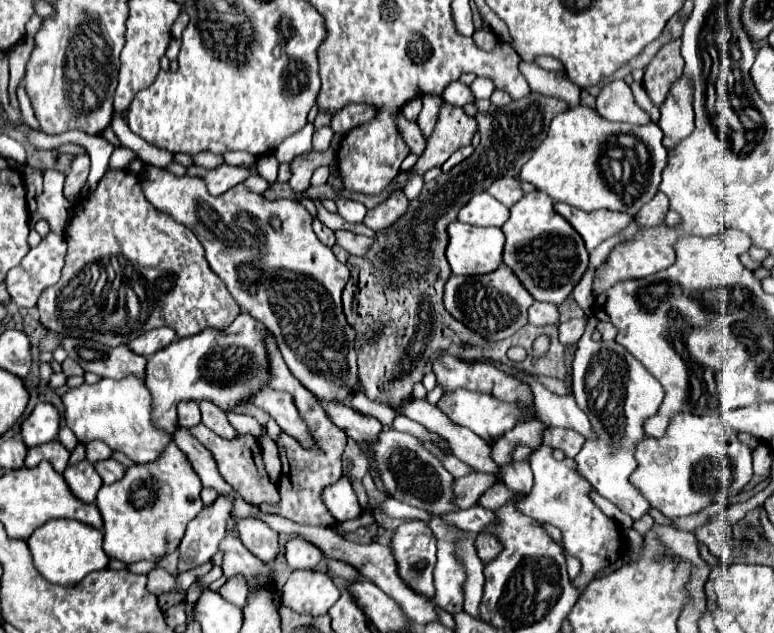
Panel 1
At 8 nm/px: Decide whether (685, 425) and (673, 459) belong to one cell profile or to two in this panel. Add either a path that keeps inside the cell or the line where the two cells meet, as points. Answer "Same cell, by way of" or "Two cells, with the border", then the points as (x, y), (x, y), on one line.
Same cell, by way of (677, 462)

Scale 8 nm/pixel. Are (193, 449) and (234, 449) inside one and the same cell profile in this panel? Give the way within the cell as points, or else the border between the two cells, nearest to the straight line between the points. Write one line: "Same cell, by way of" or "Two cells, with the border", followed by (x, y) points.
Two cells, with the border (190, 429), (193, 436), (212, 453), (223, 480), (235, 490), (236, 494)

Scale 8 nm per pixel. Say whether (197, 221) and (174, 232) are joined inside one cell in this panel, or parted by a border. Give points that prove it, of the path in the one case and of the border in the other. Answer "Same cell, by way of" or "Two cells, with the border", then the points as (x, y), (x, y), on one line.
Two cells, with the border (142, 189), (146, 199), (158, 211), (171, 215), (177, 222), (184, 224), (189, 230), (193, 231), (193, 234), (203, 245), (211, 270), (217, 273)

